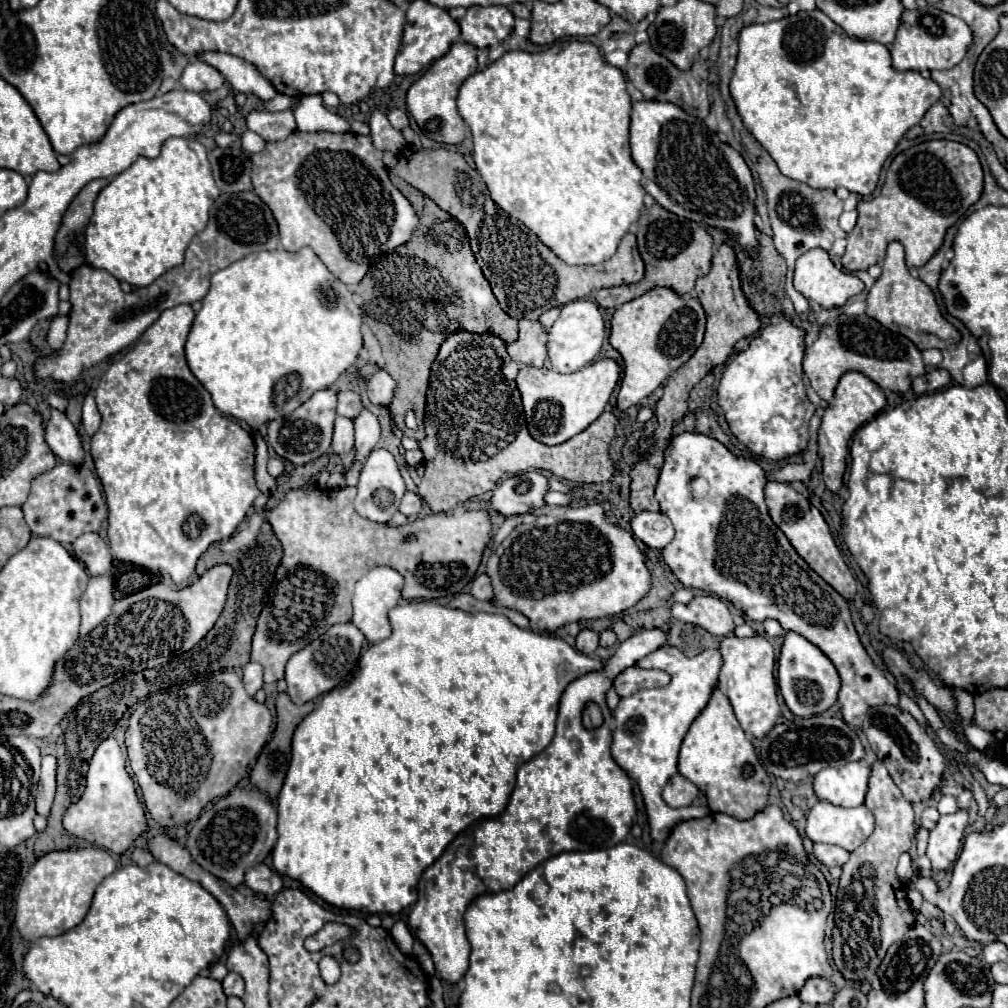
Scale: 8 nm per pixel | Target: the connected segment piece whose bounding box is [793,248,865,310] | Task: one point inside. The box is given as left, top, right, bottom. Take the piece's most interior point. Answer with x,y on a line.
816,277

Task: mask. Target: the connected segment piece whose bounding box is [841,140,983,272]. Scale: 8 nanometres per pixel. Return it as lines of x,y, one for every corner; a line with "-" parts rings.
929,140
897,154
887,170
887,178
881,188
881,194
875,196
873,200
861,200
857,204
859,218
853,232
847,234
847,248
841,258
843,268
853,272
853,270
867,270
869,266
879,264
885,258
887,244
893,240
905,246
907,266
921,268
939,250
947,228
953,226
967,212
967,208
979,200
981,192
983,192
981,162
977,154
965,144
951,142
951,140

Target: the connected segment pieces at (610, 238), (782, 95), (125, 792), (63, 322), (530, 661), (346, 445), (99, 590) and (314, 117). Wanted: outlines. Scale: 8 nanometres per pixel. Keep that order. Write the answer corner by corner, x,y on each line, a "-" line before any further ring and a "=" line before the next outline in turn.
561,42
553,44
549,50
529,54
529,52
507,52
493,64
489,64
483,72
475,72
469,76
463,86
459,89
459,98
457,98
459,114
467,122
467,126
473,136
473,160
483,182
487,184
487,190
493,198
493,202
503,208
507,214
513,218
521,220
537,238
549,246
565,264
569,266
583,266
583,264
601,264
609,260
615,250
619,240
629,232
629,226
637,222
641,210
643,210
643,196
645,190
641,186
643,172
641,168
633,162
631,150
629,150
629,114
631,114
631,96
625,90
625,76
619,68
609,66
599,48
593,46
591,42
=
811,10
741,30
737,64
731,76
731,98
745,128
769,150
781,174
813,188
835,190
843,186
849,192
869,196
877,186
883,162
903,134
919,124
929,106
941,98
941,88
919,72
893,70
887,46
849,38
827,14
=
107,738
97,746
87,772
87,786
83,798
69,806
63,818
63,828
71,836
83,838
115,854
123,854
131,846
131,842
147,828
145,812
139,804
133,780
125,768
123,752
115,738
=
59,316
53,318
51,328
49,328
49,334
47,334
49,346
51,346
53,350
57,350
57,348
63,344
65,336
67,336
67,318
65,318
65,316
63,316
63,318
59,318
=
421,600
395,606
393,610
389,610
389,620
393,626
393,634
363,652
363,668
359,660
359,676
355,676
347,686
337,686
329,694
323,694
317,708
307,714
297,726
291,743
291,764
281,794
277,796
279,838
271,852
273,870
277,874
299,880
305,888
309,888
313,894
317,894
334,908
361,910
367,914
399,914
403,908
415,904
417,884
423,870
445,852
451,840
479,818
491,818
505,810
515,788
515,774
519,764
545,750
547,744
553,740
559,698
569,682
589,672
599,672
605,666
603,660
573,650
565,640
543,636
533,630
523,630
501,614
469,614
429,600
=
337,416
333,430
333,452
345,454
353,448
353,420
=
91,576
87,590
81,596
81,638
111,614
113,602
113,580
109,576
=
320,94
302,97
293,114
301,132
351,132
345,118
323,106

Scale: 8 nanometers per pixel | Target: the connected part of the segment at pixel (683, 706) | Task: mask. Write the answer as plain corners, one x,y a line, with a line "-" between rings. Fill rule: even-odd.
663,646
651,652
649,656
645,656
643,660
637,660
635,664
639,668
663,668
665,672
671,674
671,682
665,688
639,690
637,694
619,698
619,706
613,712
615,732
613,732
611,754
615,762
629,774
629,778
637,782
643,794
653,840
667,840
667,836
679,822
691,818
703,818
711,812
707,806
669,808
663,802
661,792
667,780
677,772
679,746
689,726
701,714
713,690
719,686
721,662
723,658
719,650
703,650
701,654
689,658
673,646

